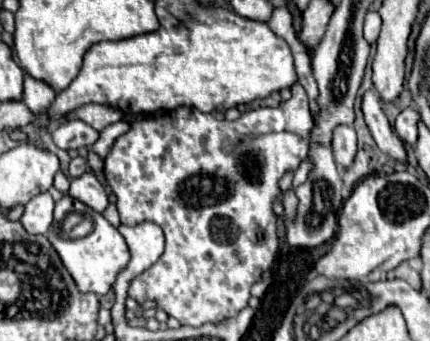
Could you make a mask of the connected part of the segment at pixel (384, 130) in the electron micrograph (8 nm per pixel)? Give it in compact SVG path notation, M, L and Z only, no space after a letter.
M368 91L364 95L364 101L362 101L362 111L364 111L364 117L366 117L366 123L372 131L372 137L378 145L378 149L386 155L390 155L392 159L400 161L400 163L406 163L406 145L396 137L396 133L392 131L382 107L380 107L380 99L378 99L378 93L376 91Z

